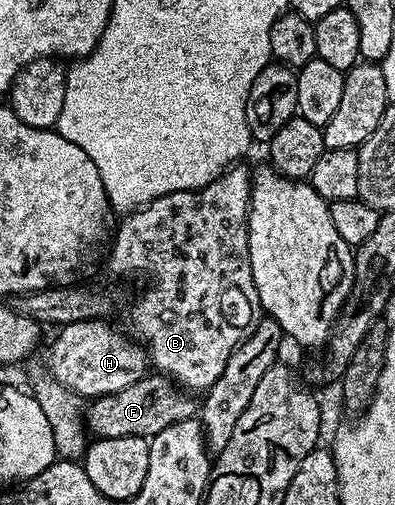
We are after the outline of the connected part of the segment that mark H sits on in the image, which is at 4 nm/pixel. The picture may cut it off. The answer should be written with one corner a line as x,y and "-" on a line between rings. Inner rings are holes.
96,319
61,327
48,352
47,375
81,398
114,394
149,375
147,351
135,339
127,335
124,337
118,329
108,324
107,319

